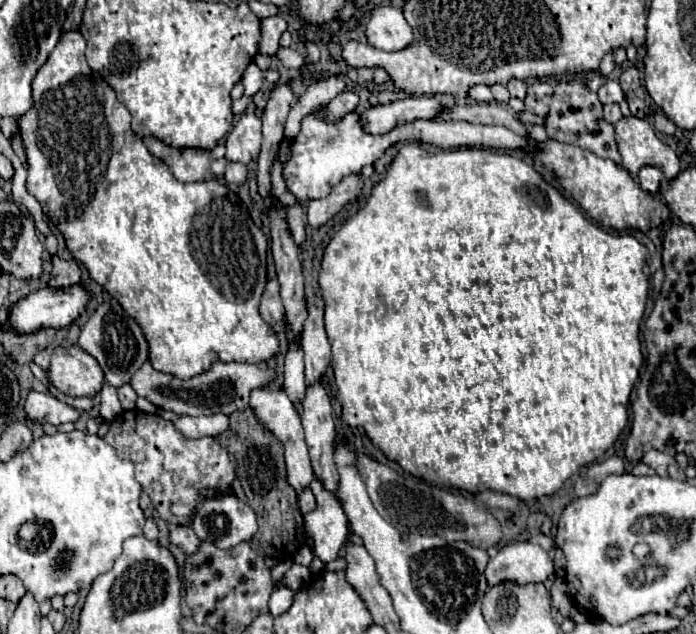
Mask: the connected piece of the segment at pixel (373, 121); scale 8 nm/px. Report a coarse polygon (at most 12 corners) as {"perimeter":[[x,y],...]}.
{"perimeter":[[428,96],[396,100],[362,112],[370,134],[410,120],[434,118],[440,102]]}

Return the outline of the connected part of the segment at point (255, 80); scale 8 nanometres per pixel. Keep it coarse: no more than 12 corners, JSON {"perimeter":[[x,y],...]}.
{"perimeter":[[252,62],[242,76],[246,94],[262,88],[264,72]]}

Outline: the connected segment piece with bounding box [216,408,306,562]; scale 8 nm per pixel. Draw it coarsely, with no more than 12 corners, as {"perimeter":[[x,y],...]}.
{"perimeter":[[254,410],[218,438],[236,462],[258,534],[276,562],[306,544],[282,442]]}

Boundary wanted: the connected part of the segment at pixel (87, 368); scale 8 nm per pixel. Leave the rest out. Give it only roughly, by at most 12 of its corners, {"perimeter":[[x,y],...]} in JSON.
{"perimeter":[[80,346],[56,348],[48,378],[74,398],[104,386],[100,364]]}

